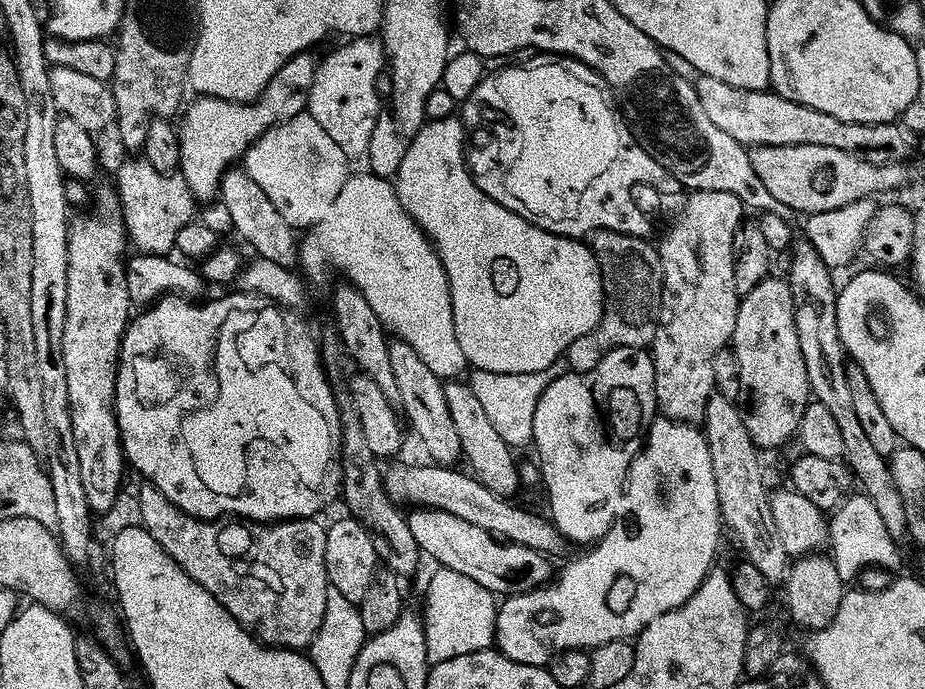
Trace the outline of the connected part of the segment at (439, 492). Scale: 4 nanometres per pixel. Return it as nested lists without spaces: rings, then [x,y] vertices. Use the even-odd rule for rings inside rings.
[[[435,462],[428,464],[392,464],[383,469],[384,493],[397,505],[415,506],[418,508],[437,508],[446,514],[454,514],[454,518],[462,518],[465,522],[474,522],[474,526],[482,526],[492,536],[503,538],[510,544],[521,544],[541,554],[553,554],[562,545],[562,537],[552,525],[547,515],[539,516],[536,512],[527,512],[524,508],[518,508],[503,496],[496,496],[482,482],[478,482],[475,476],[456,466],[441,466]]]

